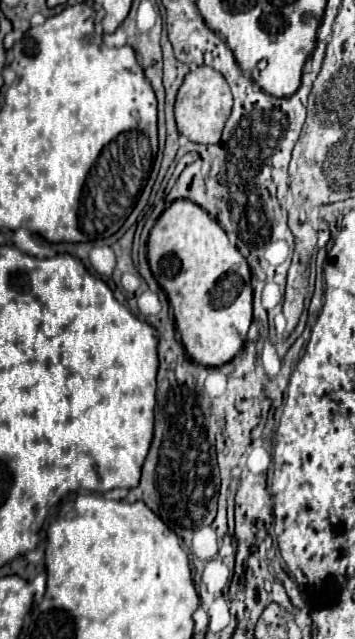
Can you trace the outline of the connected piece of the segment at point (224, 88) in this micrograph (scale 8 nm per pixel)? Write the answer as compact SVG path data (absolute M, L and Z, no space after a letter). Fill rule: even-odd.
M205 65L197 67L195 71L187 73L177 93L175 119L177 119L179 133L185 135L193 143L215 145L221 141L221 131L231 115L231 109L233 109L233 97L231 97L231 89L225 77L211 67L205 67Z

